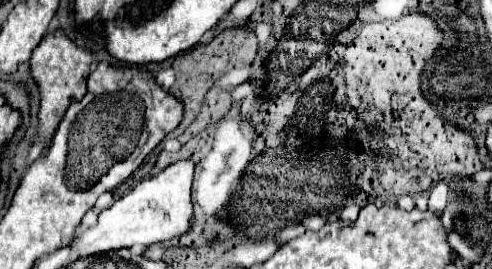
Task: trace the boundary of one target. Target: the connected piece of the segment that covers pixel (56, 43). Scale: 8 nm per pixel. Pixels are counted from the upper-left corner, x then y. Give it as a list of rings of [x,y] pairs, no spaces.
[[[52,29],[40,41],[40,45],[34,49],[28,63],[30,63],[32,79],[36,81],[38,93],[40,93],[38,135],[36,135],[36,139],[42,143],[42,147],[48,147],[50,141],[52,141],[52,135],[54,135],[62,115],[66,113],[68,105],[72,103],[72,99],[82,99],[84,93],[86,93],[86,79],[88,79],[88,73],[90,73],[92,53],[74,45],[68,37],[62,35],[62,31]]]

